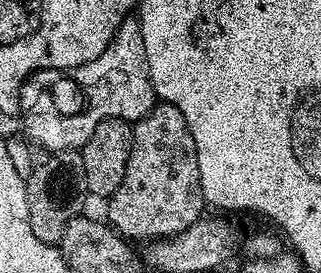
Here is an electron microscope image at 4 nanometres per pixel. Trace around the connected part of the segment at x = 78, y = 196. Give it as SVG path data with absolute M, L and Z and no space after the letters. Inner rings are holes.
M60 150L41 161L27 179L27 199L29 200L29 228L37 240L52 244L62 243L65 228L71 218L80 213L83 201L89 198L85 189L85 168L83 155L77 150Z

